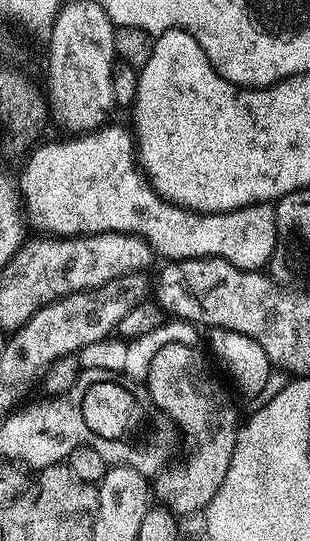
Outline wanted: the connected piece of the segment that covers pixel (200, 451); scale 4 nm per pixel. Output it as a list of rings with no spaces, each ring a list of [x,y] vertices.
[[[168,344],[152,356],[144,386],[158,410],[163,410],[186,437],[186,459],[171,461],[153,479],[152,494],[171,515],[205,511],[224,482],[236,447],[240,419],[226,390],[214,379],[204,355],[194,346]]]

